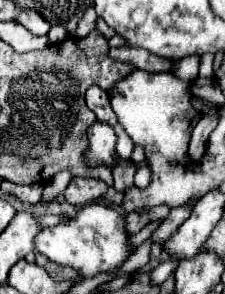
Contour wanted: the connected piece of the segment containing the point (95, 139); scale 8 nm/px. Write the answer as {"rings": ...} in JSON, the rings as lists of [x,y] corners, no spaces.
{"rings":[[[94,122],[88,128],[88,150],[86,150],[86,166],[108,166],[114,168],[120,158],[116,158],[116,134],[110,126],[104,126],[104,122]]]}

